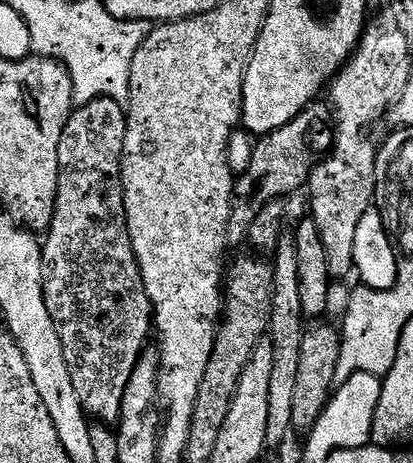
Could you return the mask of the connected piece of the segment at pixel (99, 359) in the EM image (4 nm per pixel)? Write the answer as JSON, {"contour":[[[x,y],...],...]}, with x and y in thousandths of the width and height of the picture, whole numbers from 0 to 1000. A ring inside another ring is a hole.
{"contour":[[[225,216],[218,225],[194,227],[179,240],[177,248],[167,253],[162,272],[153,281],[153,298],[143,307],[143,393],[138,395],[138,425],[133,428],[133,454],[128,456],[128,477],[119,482],[119,497],[104,518],[104,533],[99,540],[99,572],[104,575],[104,635],[109,637],[109,650],[114,652],[114,670],[123,678],[123,695],[133,695],[133,713],[143,713],[143,730],[153,739],[153,765],[162,773],[162,790],[172,799],[172,821],[182,825],[182,847],[191,851],[191,864],[196,875],[206,881],[208,898],[223,903],[228,909],[247,916],[262,916],[266,920],[281,918],[293,903],[293,888],[298,886],[298,860],[303,857],[303,844],[308,834],[317,825],[317,812],[327,799],[327,790],[341,778],[341,762],[354,758],[356,745],[351,743],[361,734],[361,717],[366,726],[366,711],[375,700],[375,685],[370,680],[370,654],[361,648],[356,626],[346,618],[346,600],[341,598],[341,585],[332,572],[332,559],[327,557],[327,540],[317,531],[317,514],[312,512],[312,499],[308,497],[308,471],[303,469],[303,413],[293,400],[293,343],[298,341],[298,307],[303,305],[303,292],[312,279],[312,261],[308,257],[308,242],[295,227],[283,225],[274,216]]]}

